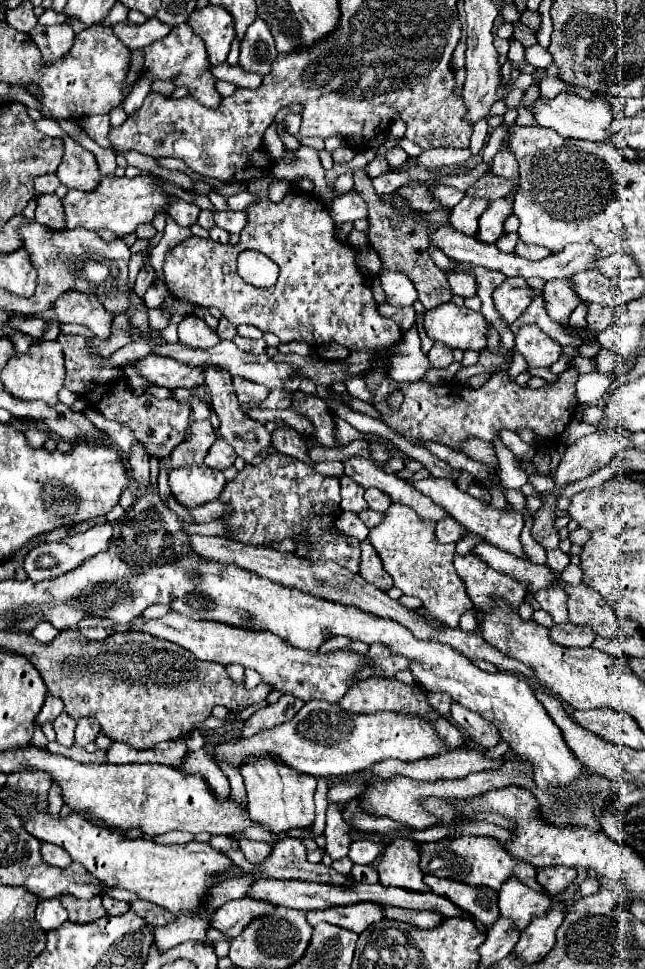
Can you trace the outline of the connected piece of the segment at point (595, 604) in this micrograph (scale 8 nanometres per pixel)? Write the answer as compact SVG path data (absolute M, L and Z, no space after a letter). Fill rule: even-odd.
M565 583L567 593L567 611L573 625L589 625L599 637L617 637L619 619L613 617L613 609L593 591L591 587L579 583Z

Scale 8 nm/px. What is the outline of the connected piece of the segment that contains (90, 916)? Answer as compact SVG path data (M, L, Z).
M61 895L59 901L63 903L63 907L69 913L69 921L85 925L85 923L93 923L95 919L101 919L103 915L107 915L107 911L101 905L101 897L93 897L89 901L77 899L73 895Z

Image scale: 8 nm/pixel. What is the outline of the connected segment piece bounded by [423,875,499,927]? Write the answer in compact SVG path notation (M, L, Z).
M425 875L423 879L433 893L445 895L449 901L457 903L463 911L469 911L475 919L483 921L487 927L491 927L497 917L499 917L499 907L497 907L497 891L489 887L473 887L467 883L451 881L451 879L441 879L435 875Z

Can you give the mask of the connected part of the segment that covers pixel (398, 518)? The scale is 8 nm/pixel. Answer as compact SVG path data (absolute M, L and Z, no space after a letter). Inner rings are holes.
M391 503L383 521L369 531L369 541L377 549L385 571L393 577L395 587L401 589L403 595L419 597L433 617L441 619L447 627L457 627L459 617L469 611L473 603L467 597L465 583L453 567L455 543L441 545L435 537L435 527L437 521L425 521L411 507Z

